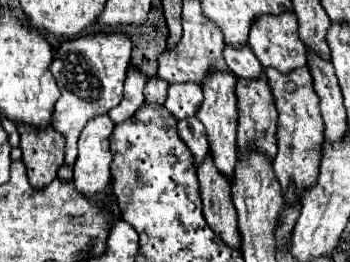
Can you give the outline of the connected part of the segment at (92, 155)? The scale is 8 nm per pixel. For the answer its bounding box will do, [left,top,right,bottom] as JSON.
[74,115,114,207]

